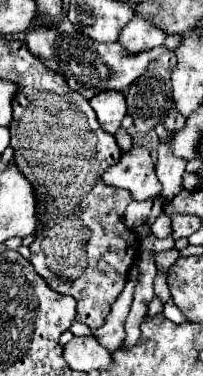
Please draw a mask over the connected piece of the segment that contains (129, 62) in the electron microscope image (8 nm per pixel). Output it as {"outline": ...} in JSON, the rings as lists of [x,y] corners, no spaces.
{"outline":[[[63,16],[57,24],[35,26],[25,34],[25,44],[29,46],[31,54],[35,54],[47,68],[59,72],[67,80],[71,90],[83,94],[87,100],[101,90],[129,88],[147,70],[147,66],[165,50],[163,46],[159,46],[147,52],[129,54],[117,42],[101,44],[87,38],[87,34],[83,34],[81,30],[75,30],[67,16]]]}

